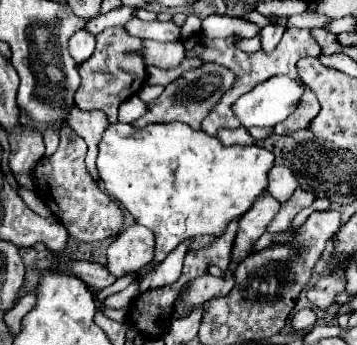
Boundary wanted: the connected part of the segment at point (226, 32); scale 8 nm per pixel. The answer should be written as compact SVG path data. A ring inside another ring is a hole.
M209 16L207 20L203 20L203 34L207 38L252 38L260 30L256 24L235 16Z

